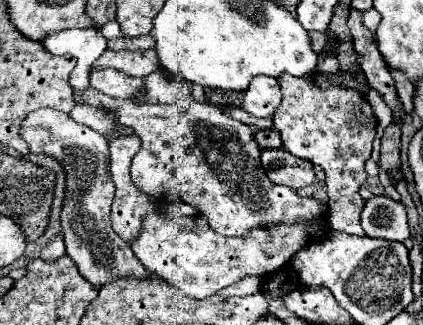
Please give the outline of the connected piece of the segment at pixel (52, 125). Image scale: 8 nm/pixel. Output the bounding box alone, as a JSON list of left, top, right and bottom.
[20,108,150,288]

